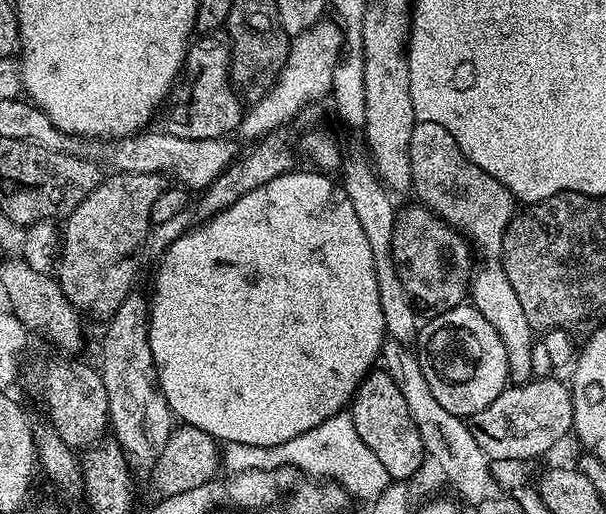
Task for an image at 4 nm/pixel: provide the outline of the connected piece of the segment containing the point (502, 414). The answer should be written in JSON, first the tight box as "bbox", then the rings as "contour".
{"bbox":[467,375,573,462],"contour":[[[550,375],[540,379],[532,379],[524,385],[510,384],[500,395],[493,400],[483,411],[474,417],[468,418],[467,424],[475,435],[475,443],[483,447],[489,456],[490,462],[497,461],[525,461],[528,457],[541,457],[556,441],[570,436],[573,427],[573,394],[570,386],[556,381],[556,376]]]}

